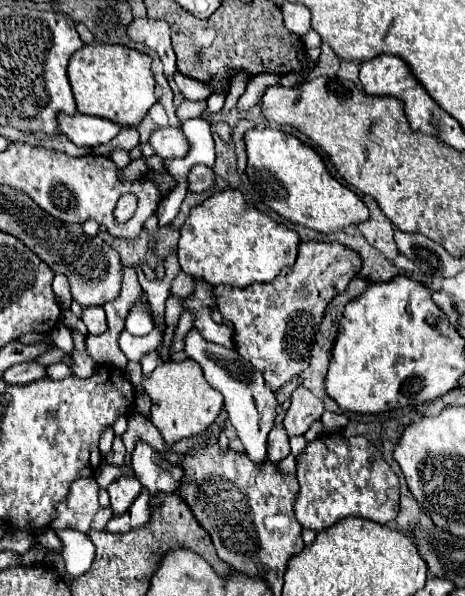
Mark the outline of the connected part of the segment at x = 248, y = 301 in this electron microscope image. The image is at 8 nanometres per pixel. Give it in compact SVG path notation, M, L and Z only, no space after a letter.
M304 242L292 268L284 268L268 284L248 288L216 286L218 310L234 326L234 348L262 372L266 386L276 392L286 380L308 368L312 340L320 328L324 308L360 272L360 256L340 242Z

